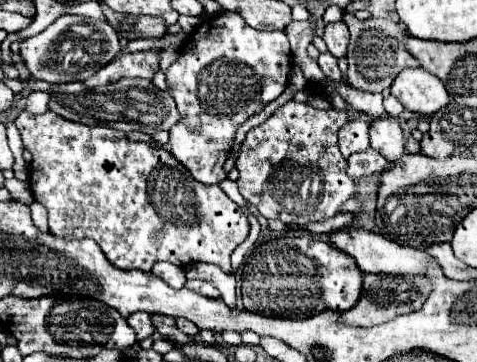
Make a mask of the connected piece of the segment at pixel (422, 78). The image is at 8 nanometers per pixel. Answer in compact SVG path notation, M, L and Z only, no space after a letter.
M421 67L403 69L391 85L391 95L417 115L433 115L449 103L449 93L441 79Z

